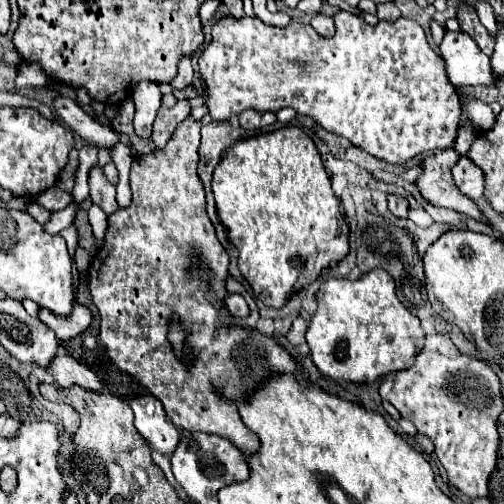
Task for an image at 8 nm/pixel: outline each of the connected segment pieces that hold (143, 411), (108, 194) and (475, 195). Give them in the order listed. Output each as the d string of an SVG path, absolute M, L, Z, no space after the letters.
M140 395L130 401L134 411L134 425L138 433L152 445L152 449L172 455L178 443L178 429L166 417L162 403L154 395Z
M94 165L90 169L88 185L90 185L90 199L94 205L102 207L106 211L106 215L112 215L114 211L118 211L116 187L106 179L106 175L102 173L102 169L98 165Z
M460 157L458 159L458 163L452 167L452 175L454 175L454 181L456 181L458 189L464 195L474 199L476 203L482 201L484 175L482 175L482 171L474 163L468 163L468 157Z

